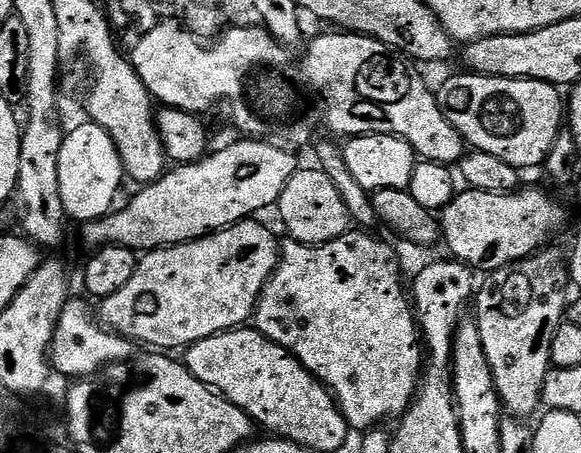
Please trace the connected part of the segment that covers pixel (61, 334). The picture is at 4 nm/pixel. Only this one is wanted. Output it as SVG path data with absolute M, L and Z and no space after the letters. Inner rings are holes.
M77 300L67 303L51 347L51 366L56 373L58 370L59 373L73 378L72 380L85 380L93 376L89 374L99 373L104 366L113 368L118 364L128 363L132 359L129 357L135 349L134 343L120 332L104 334L101 331L102 323L98 321L95 314L94 318L87 303L77 302Z

